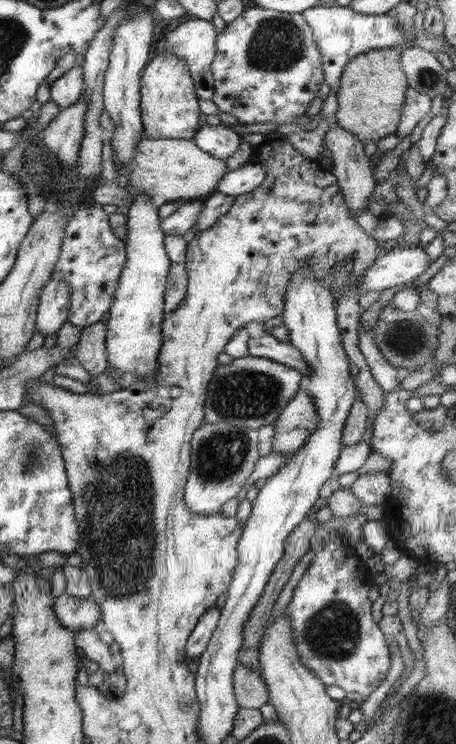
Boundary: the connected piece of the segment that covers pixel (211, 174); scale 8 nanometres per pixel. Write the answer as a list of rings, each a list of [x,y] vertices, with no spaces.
[[[162,139],[138,141],[132,162],[128,164],[128,174],[115,178],[122,187],[130,185],[153,200],[156,207],[178,201],[194,201],[215,193],[216,186],[227,174],[226,162],[213,158],[200,150],[193,140]]]

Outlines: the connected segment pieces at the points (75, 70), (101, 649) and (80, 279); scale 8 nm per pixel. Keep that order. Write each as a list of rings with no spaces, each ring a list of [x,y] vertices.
[[[76,64],[50,85],[51,100],[60,109],[68,108],[78,102],[84,89],[83,68]]]
[[[84,629],[73,634],[74,644],[83,658],[97,663],[106,676],[114,675],[119,663],[114,662],[110,646],[100,638],[100,629]]]
[[[84,204],[67,214],[65,219],[65,235],[52,277],[70,285],[70,314],[67,320],[84,328],[100,321],[111,309],[114,291],[127,260],[126,242],[114,234],[109,216],[96,204]]]

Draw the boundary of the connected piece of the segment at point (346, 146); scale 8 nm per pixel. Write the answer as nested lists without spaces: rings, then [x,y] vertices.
[[[330,124],[330,130],[326,136],[324,136],[326,142],[326,149],[330,151],[332,156],[332,174],[337,178],[337,184],[344,196],[344,202],[349,206],[349,211],[354,218],[358,217],[361,210],[367,209],[370,196],[372,196],[376,190],[376,180],[374,179],[374,168],[370,166],[371,160],[366,156],[365,144],[358,140],[356,134],[340,128],[340,126],[332,126]]]

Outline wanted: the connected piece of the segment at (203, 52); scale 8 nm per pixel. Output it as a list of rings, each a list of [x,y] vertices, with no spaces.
[[[185,18],[165,29],[165,32],[161,33],[158,38],[160,40],[160,49],[170,48],[172,53],[178,55],[186,62],[186,66],[190,69],[197,95],[202,100],[212,100],[215,93],[215,80],[211,71],[211,62],[217,53],[217,36],[218,32],[212,25],[212,21]]]

